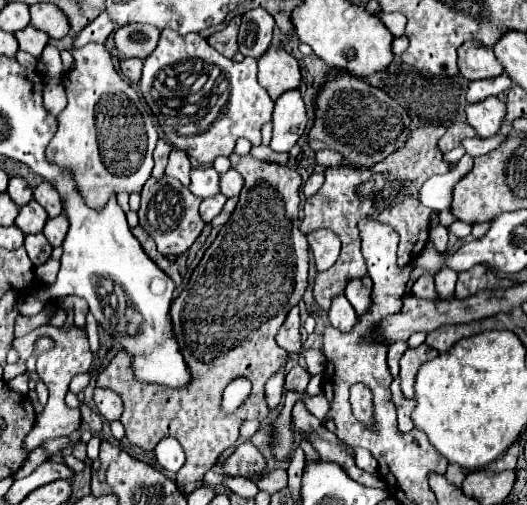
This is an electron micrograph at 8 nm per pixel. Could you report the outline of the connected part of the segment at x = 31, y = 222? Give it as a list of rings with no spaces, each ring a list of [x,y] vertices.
[[[30,200],[26,206],[20,208],[20,214],[16,218],[16,226],[24,234],[34,234],[34,232],[42,232],[44,230],[46,220],[48,220],[46,210],[36,200]]]

